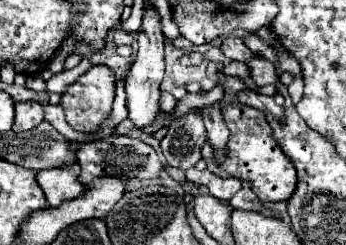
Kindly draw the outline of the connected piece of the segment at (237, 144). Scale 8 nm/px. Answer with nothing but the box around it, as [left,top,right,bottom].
[218,74,296,202]

